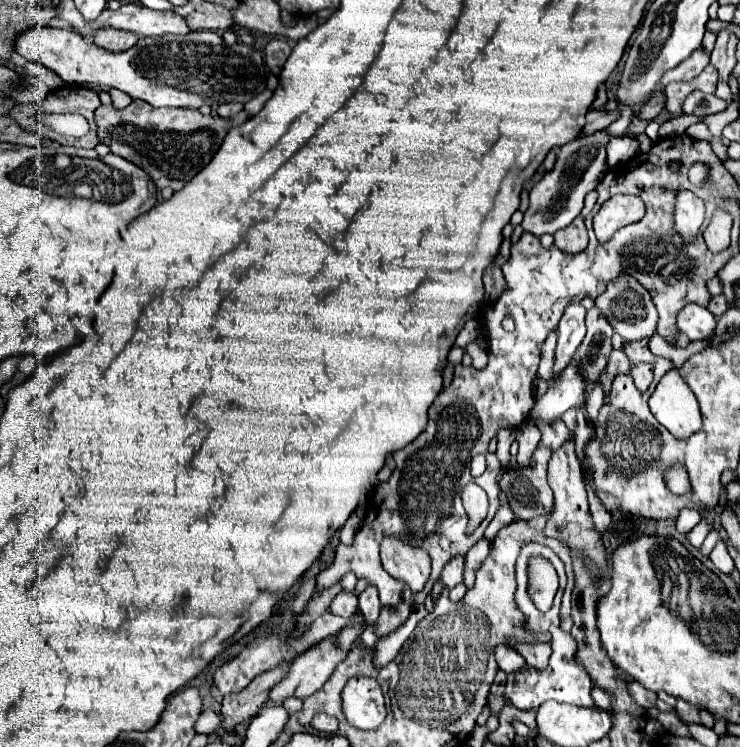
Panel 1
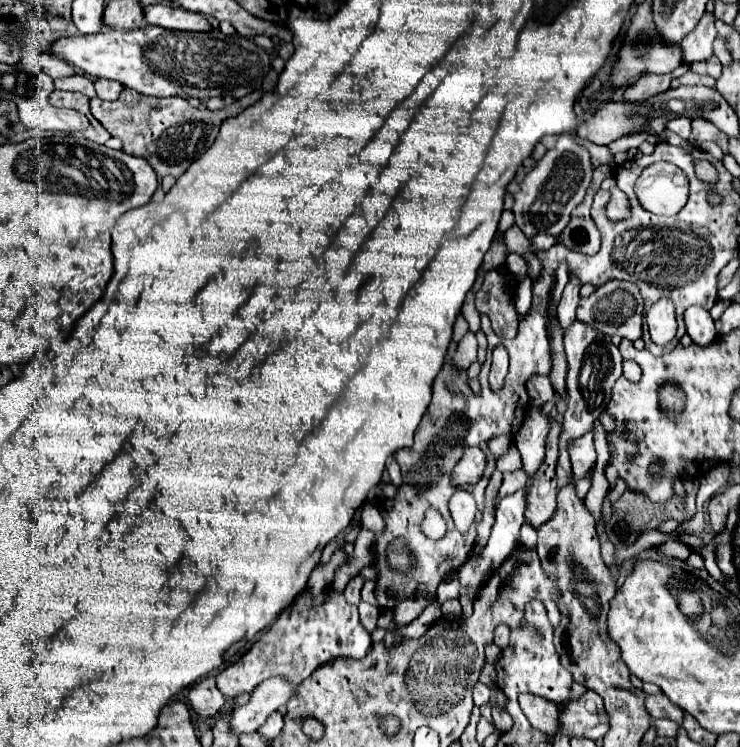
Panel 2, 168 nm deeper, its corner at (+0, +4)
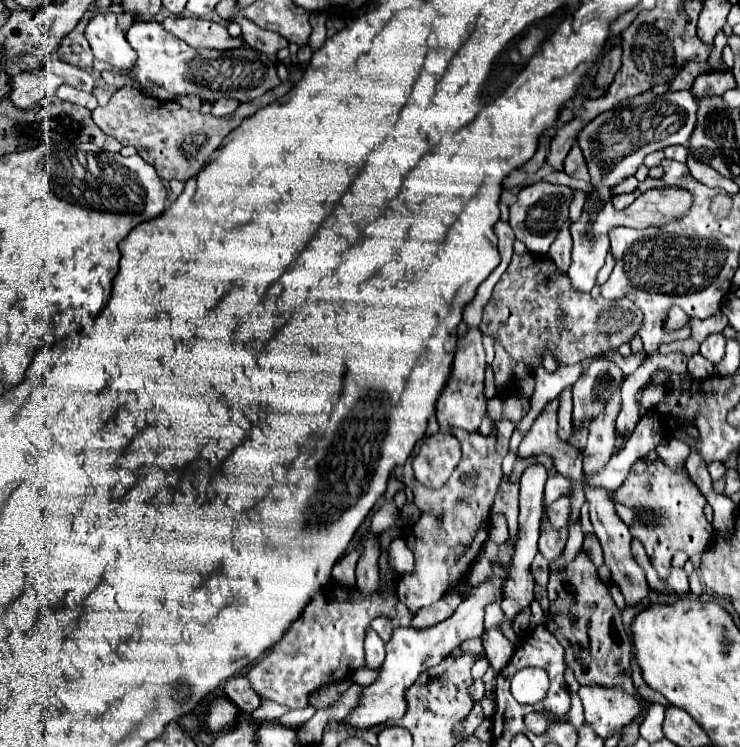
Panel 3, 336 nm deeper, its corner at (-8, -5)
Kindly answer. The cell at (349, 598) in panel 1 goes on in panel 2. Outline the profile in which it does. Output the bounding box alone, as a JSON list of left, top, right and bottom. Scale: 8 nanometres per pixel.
[343,574,365,604]

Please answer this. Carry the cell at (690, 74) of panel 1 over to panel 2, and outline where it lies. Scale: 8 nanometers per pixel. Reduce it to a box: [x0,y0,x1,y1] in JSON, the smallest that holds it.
[683,12,717,62]

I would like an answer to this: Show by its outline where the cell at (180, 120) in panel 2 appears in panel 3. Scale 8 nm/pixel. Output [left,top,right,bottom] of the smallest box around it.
[93,85,267,181]

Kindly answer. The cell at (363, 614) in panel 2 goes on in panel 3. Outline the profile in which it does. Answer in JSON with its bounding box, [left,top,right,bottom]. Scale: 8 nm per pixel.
[365,627,385,669]

